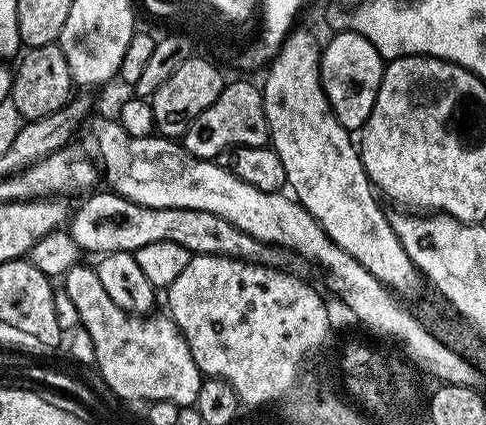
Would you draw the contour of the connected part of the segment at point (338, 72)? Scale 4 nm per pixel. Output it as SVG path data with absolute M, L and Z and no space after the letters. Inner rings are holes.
M338 31L322 49L322 86L338 122L345 129L361 130L376 103L380 91L384 62L381 55L358 33Z

